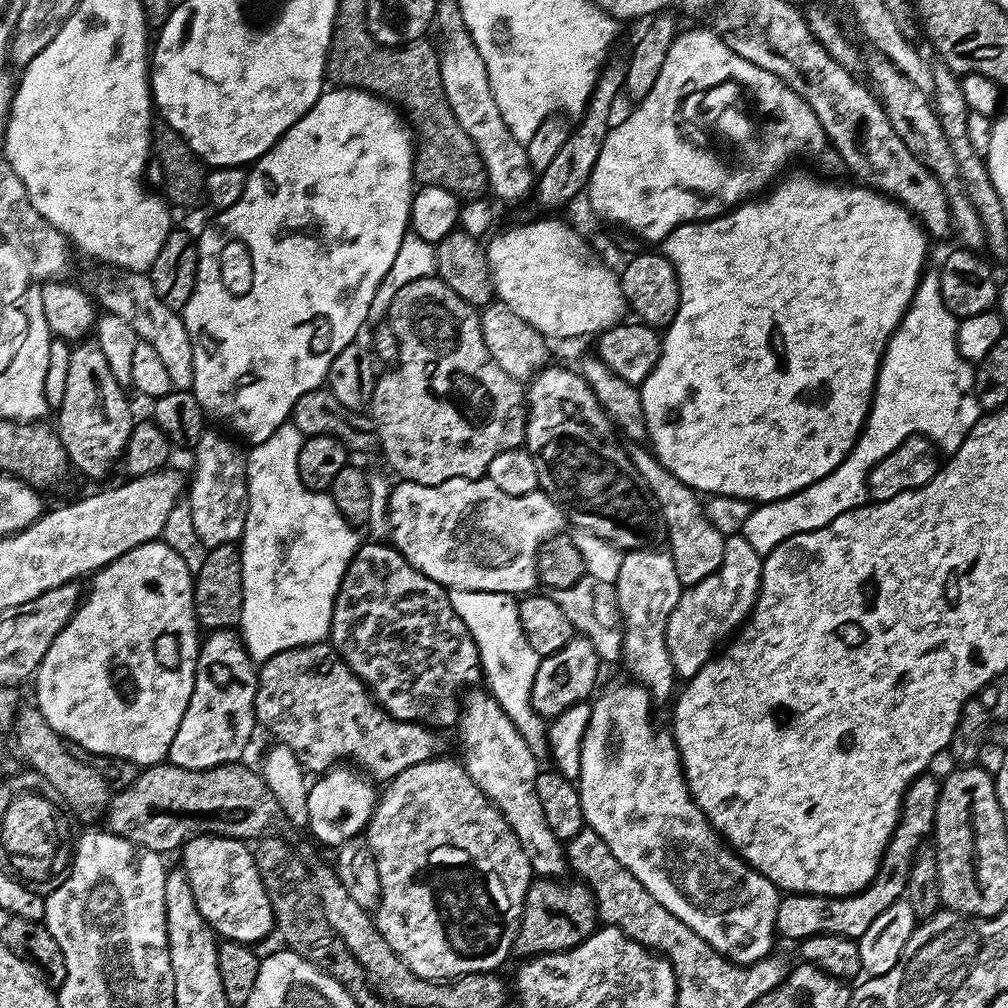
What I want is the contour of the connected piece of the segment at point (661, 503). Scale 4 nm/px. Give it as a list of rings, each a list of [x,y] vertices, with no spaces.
[[[632,446],[627,449],[627,453],[632,465],[638,470],[638,474],[642,474],[646,486],[652,492],[653,501],[658,505],[660,519],[666,529],[666,540],[668,536],[666,548],[672,554],[676,577],[684,586],[702,582],[702,578],[714,574],[714,570],[722,566],[725,533],[712,524],[701,497],[678,478],[674,478],[670,470],[662,467],[647,447]]]

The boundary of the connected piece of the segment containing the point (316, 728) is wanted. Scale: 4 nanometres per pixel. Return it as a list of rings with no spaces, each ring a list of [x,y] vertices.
[[[328,642],[304,644],[300,648],[291,648],[285,652],[274,654],[269,660],[265,660],[259,665],[256,678],[256,722],[261,729],[265,728],[266,731],[273,732],[273,734],[277,736],[276,740],[279,741],[281,745],[292,750],[293,754],[297,756],[298,762],[302,764],[309,773],[316,772],[315,774],[323,774],[329,771],[333,766],[339,765],[341,762],[351,762],[353,765],[363,769],[373,781],[381,780],[381,782],[387,782],[393,780],[402,770],[406,770],[410,766],[418,766],[418,762],[426,762],[437,755],[437,733],[433,731],[431,727],[418,724],[414,720],[395,720],[389,712],[385,712],[384,709],[377,704],[376,697],[373,696],[367,686],[352,673],[347,662],[341,658],[339,652]]]

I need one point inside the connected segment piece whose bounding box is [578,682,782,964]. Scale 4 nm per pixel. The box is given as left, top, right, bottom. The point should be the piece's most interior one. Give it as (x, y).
(635, 798)

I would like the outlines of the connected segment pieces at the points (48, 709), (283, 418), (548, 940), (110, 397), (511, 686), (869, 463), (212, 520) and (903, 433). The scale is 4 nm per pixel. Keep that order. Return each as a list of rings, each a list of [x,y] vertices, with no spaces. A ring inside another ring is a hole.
[[[164,539],[151,540],[145,544],[134,546],[122,558],[110,562],[91,577],[92,589],[87,589],[86,598],[81,599],[79,608],[66,622],[66,626],[54,642],[50,642],[50,650],[42,658],[34,673],[36,680],[35,707],[39,708],[42,718],[50,722],[52,729],[67,742],[78,742],[78,746],[86,746],[94,754],[106,754],[114,758],[126,758],[141,766],[162,764],[167,761],[170,742],[174,742],[174,734],[178,734],[178,722],[182,722],[182,714],[186,714],[186,706],[190,702],[190,694],[194,690],[196,677],[196,659],[202,643],[201,633],[196,633],[198,621],[196,607],[192,601],[192,585],[194,573],[187,569],[182,558],[170,548]]]
[[[332,86],[321,92],[312,109],[298,118],[298,122],[286,130],[282,139],[248,168],[248,181],[246,190],[242,190],[241,200],[234,202],[234,206],[219,209],[199,233],[200,257],[196,285],[182,310],[184,325],[194,350],[194,378],[197,385],[204,384],[202,407],[205,417],[212,419],[213,416],[225,424],[225,429],[233,428],[241,432],[249,445],[261,444],[291,417],[294,402],[298,402],[302,394],[321,387],[327,381],[330,362],[334,362],[345,346],[359,337],[356,335],[360,327],[368,324],[370,302],[374,302],[374,294],[398,255],[398,246],[402,246],[404,233],[409,231],[414,195],[413,159],[414,136],[406,127],[396,105],[389,104],[383,96],[375,96],[373,92],[364,92],[361,88]]]
[[[536,878],[529,884],[520,915],[520,933],[516,935],[515,955],[520,958],[546,956],[549,952],[565,952],[577,948],[598,927],[596,900],[583,882],[563,884],[560,878]]]
[[[80,342],[68,356],[68,369],[64,372],[64,393],[60,396],[60,413],[54,421],[54,429],[60,436],[62,446],[65,447],[66,454],[71,467],[76,468],[84,476],[89,476],[92,480],[100,480],[112,467],[121,463],[124,455],[124,447],[132,433],[134,415],[132,408],[128,405],[128,396],[125,385],[120,384],[110,374],[110,366],[106,362],[106,354],[94,342]]]
[[[453,592],[448,597],[462,622],[470,630],[480,655],[480,670],[487,691],[502,706],[506,718],[514,722],[518,734],[526,742],[530,754],[537,762],[544,762],[550,749],[549,725],[545,717],[539,716],[532,705],[534,674],[542,657],[526,642],[526,634],[520,621],[520,605],[515,595],[506,592]],[[488,683],[488,684],[487,684]]]
[[[866,430],[861,432],[859,441],[850,449],[848,457],[826,478],[781,500],[772,500],[769,504],[753,507],[750,517],[750,539],[760,557],[768,556],[770,550],[774,550],[774,546],[778,546],[794,534],[818,530],[834,522],[838,514],[846,514],[869,503],[868,475],[873,466],[882,462],[884,456],[883,453],[876,452],[874,443],[866,442],[870,438],[869,434]]]
[[[206,430],[200,441],[196,443],[194,455],[196,461],[192,464],[192,480],[186,484],[186,499],[190,504],[193,514],[194,529],[198,533],[207,549],[235,545],[244,539],[244,527],[246,526],[246,514],[248,513],[248,461],[245,453],[232,440],[223,436],[223,431],[212,432]]]
[[[938,294],[915,297],[910,311],[900,321],[900,327],[884,348],[884,359],[876,375],[876,390],[872,394],[872,406],[868,409],[867,427],[892,432],[896,442],[919,436],[936,440],[935,447],[951,454],[959,448],[970,429],[982,415],[980,401],[974,391],[974,380],[970,375],[970,364],[960,356],[956,348],[958,317],[944,305]]]

